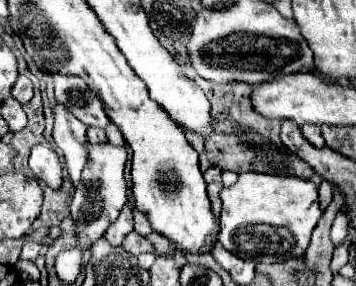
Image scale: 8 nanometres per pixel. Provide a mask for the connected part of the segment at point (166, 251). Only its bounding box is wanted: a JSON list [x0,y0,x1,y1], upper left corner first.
[145,233,174,256]

